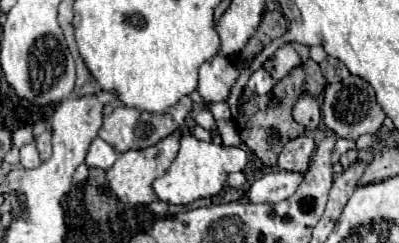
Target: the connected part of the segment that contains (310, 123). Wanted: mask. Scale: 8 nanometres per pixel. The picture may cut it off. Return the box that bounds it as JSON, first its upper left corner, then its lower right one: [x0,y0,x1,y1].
[293,94,321,130]

